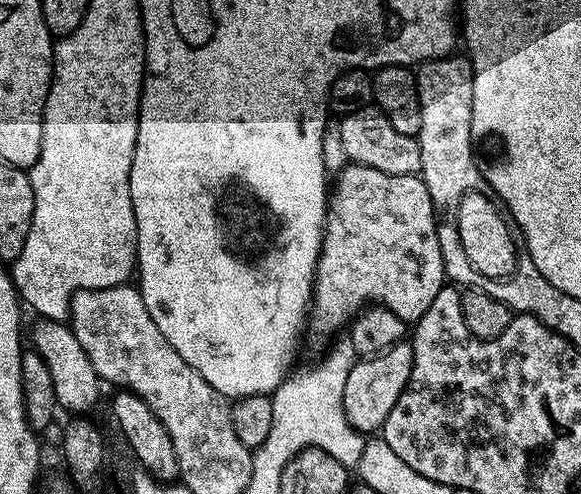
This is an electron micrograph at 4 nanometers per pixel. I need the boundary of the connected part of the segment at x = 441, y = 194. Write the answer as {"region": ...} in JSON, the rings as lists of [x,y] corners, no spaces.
{"region":[[[444,56],[441,58],[430,59],[418,67],[417,77],[419,80],[419,99],[421,100],[421,128],[418,132],[419,147],[421,148],[421,177],[423,183],[429,188],[429,196],[433,200],[433,204],[439,202],[440,206],[444,206],[450,211],[453,206],[453,200],[458,200],[463,195],[463,186],[468,186],[470,190],[482,191],[485,183],[483,181],[483,171],[480,163],[477,161],[476,151],[473,149],[473,139],[471,136],[471,121],[473,120],[473,76],[475,70],[471,67],[471,59],[467,56],[463,58],[455,58],[456,56]]]}

